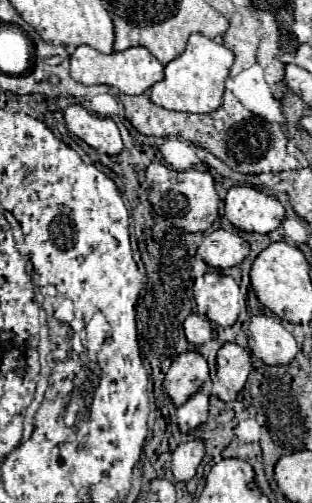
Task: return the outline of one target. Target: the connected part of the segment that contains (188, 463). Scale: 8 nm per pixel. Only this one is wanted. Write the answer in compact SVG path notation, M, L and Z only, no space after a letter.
M200 438L180 444L172 452L172 474L180 482L188 482L194 478L200 462L204 458L204 442Z

